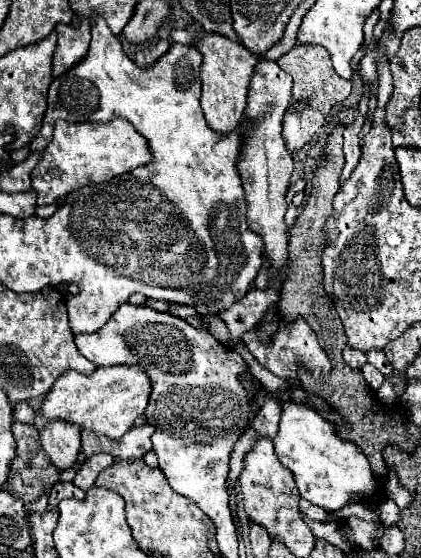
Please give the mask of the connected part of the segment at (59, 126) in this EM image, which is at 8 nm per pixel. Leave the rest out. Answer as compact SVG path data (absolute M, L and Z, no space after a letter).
M113 118L105 124L101 122L83 122L83 124L69 124L57 120L53 140L43 152L41 162L35 166L31 174L33 190L37 192L37 206L53 204L61 196L75 192L89 184L107 182L127 170L137 166L145 166L153 160L147 140L123 118Z

